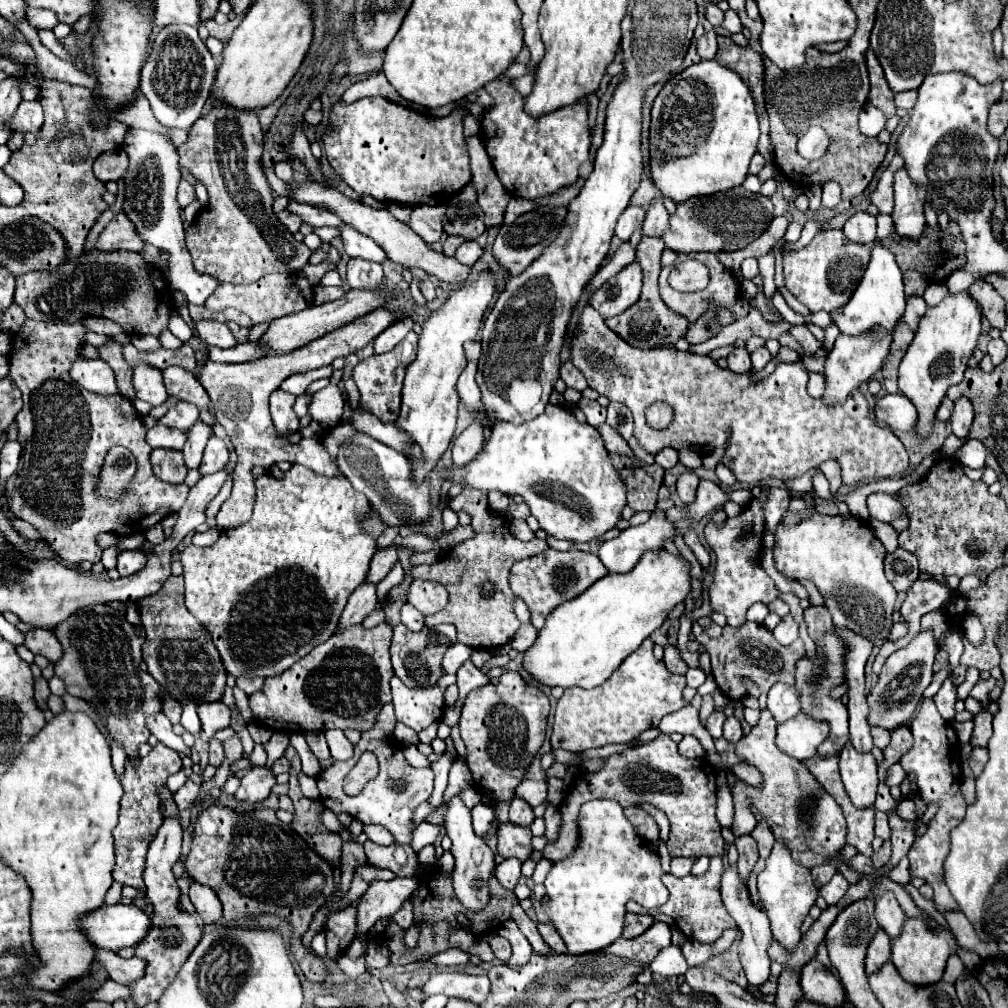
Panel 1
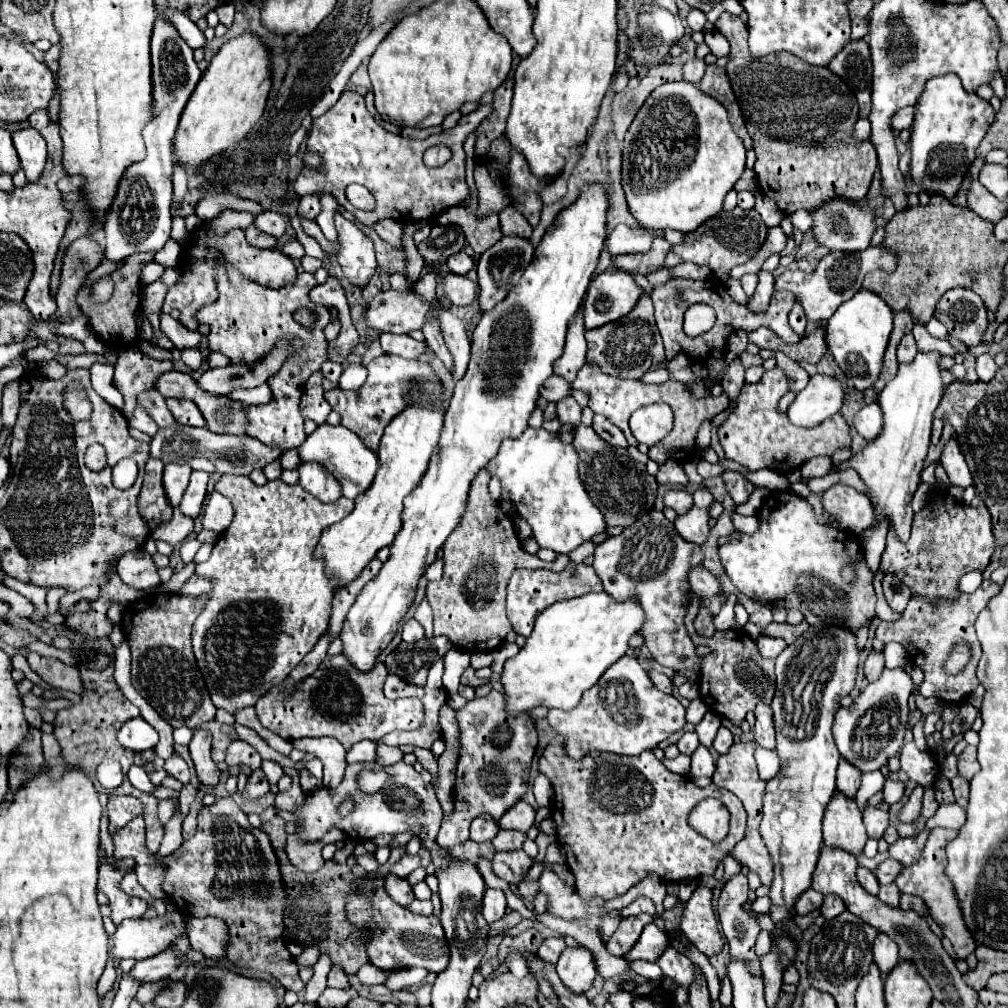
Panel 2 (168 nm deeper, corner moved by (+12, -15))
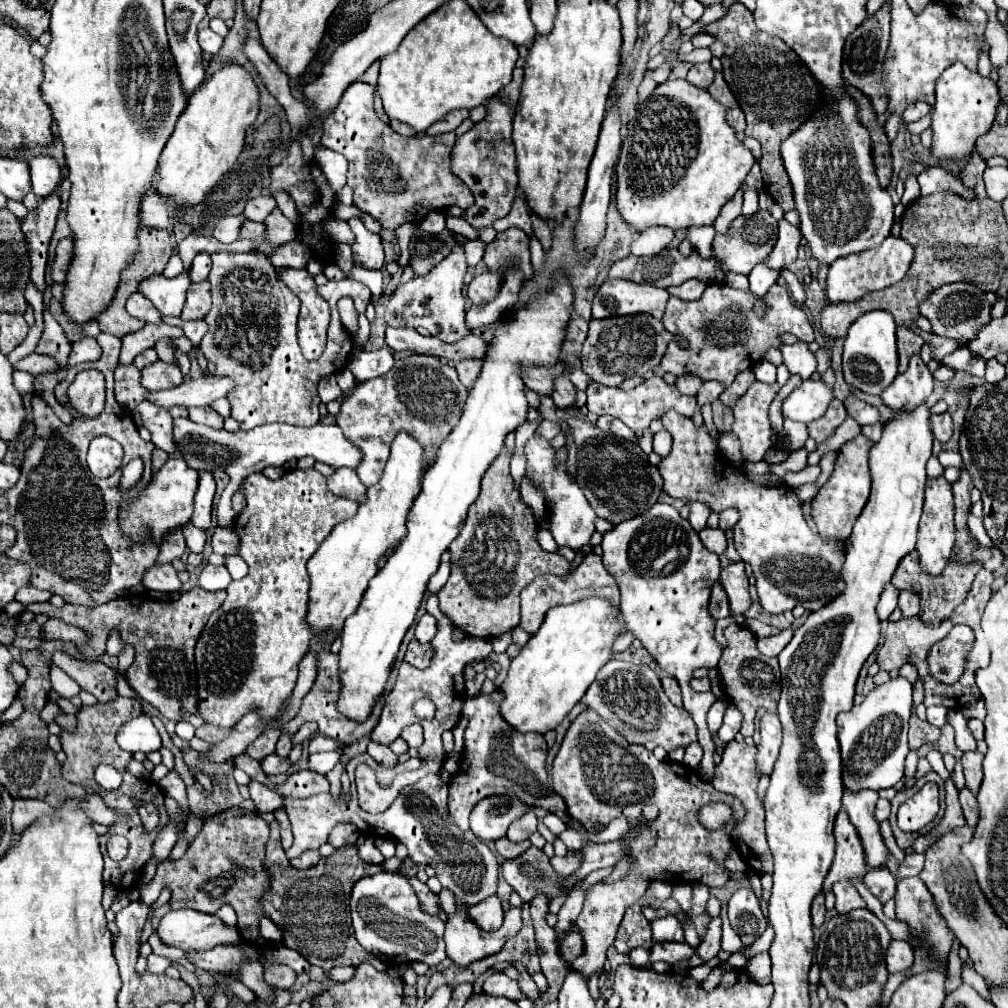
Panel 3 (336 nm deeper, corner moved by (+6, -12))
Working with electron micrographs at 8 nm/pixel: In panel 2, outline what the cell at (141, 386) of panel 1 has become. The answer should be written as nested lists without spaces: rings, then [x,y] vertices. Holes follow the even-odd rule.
[[[136,407],[136,411],[130,415],[128,423],[130,423],[130,427],[134,427],[134,429],[138,429],[138,431],[144,431],[144,433],[148,433],[150,437],[156,435],[156,431],[158,431],[154,419],[152,419],[144,409],[140,409],[140,407]]]

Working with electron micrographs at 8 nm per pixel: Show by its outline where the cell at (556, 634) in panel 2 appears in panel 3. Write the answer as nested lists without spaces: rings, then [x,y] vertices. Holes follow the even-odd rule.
[[[588,596],[568,606],[554,606],[546,612],[546,618],[536,634],[528,640],[528,644],[520,650],[520,654],[512,660],[506,680],[502,682],[504,702],[502,702],[502,716],[504,720],[518,728],[520,732],[540,732],[556,728],[562,718],[582,700],[588,686],[594,682],[600,668],[612,658],[612,644],[618,636],[626,632],[626,622],[616,606],[612,606],[602,596]]]

